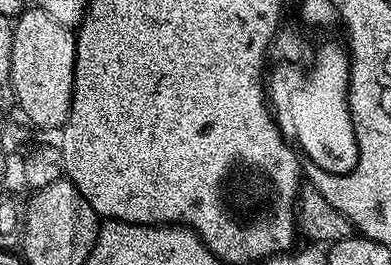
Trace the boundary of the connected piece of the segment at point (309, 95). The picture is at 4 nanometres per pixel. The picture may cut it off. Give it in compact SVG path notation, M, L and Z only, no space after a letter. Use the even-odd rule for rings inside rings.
M326 42L317 50L305 75L306 88L294 100L278 100L277 108L272 110L278 128L312 160L313 167L337 176L350 173L359 161L359 146L349 105L349 53L343 45Z

